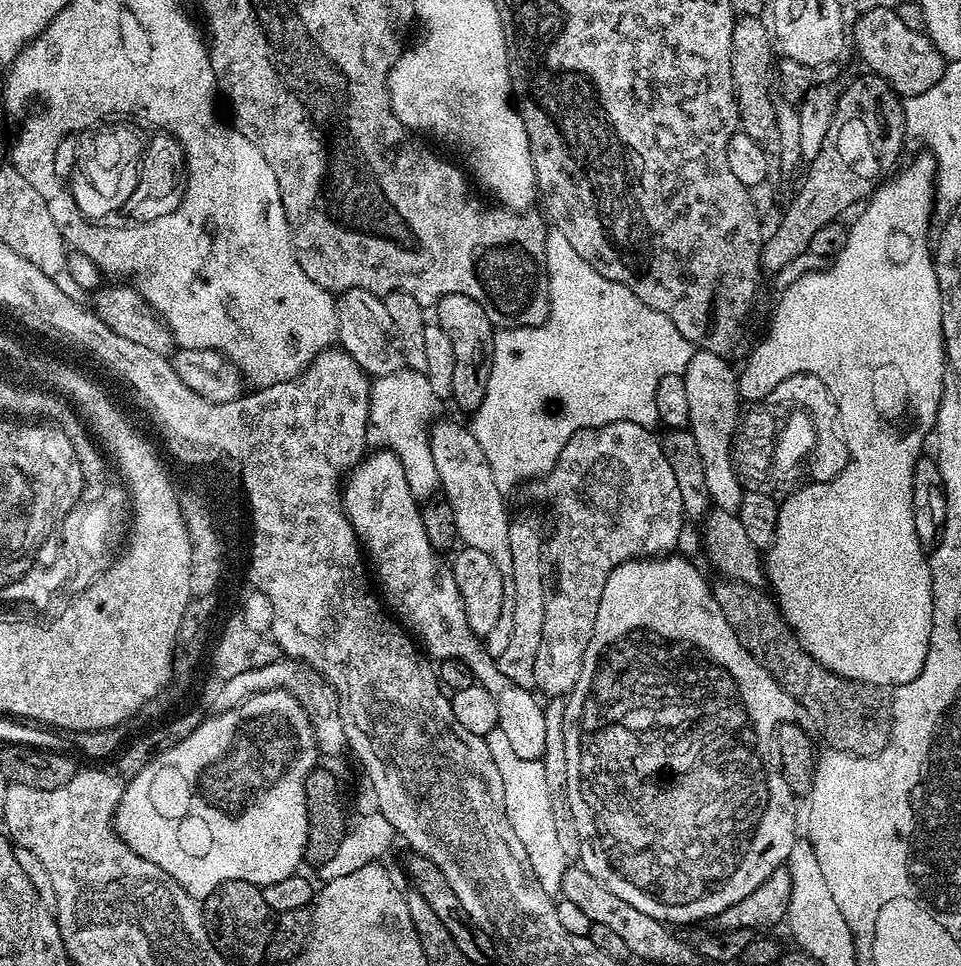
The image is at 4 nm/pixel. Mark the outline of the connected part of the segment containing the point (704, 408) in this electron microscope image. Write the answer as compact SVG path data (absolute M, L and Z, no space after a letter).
M693 351L688 365L682 373L689 402L690 429L698 454L702 458L702 470L706 478L709 501L723 511L735 513L740 507L742 481L732 466L734 433L738 428L736 400L738 401L738 376L719 352Z

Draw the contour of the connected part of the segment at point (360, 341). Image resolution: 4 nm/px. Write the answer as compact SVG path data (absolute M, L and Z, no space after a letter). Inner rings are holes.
M350 288L343 293L342 302L336 306L336 327L339 329L339 343L369 377L393 376L405 367L404 355L396 340L394 322L390 322L390 314L386 314L384 301L376 293L361 288ZM347 324L348 328L344 328Z

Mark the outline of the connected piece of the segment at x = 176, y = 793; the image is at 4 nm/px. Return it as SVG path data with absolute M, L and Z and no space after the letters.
M276 686L267 692L259 692L249 700L244 700L238 706L217 711L217 716L201 719L200 725L182 742L178 742L170 750L156 756L143 768L137 776L131 777L124 784L124 793L116 807L114 827L118 835L146 862L154 862L174 882L178 882L191 896L200 902L204 897L215 893L227 880L246 880L251 884L273 884L282 882L282 878L293 875L296 868L304 860L304 847L308 841L308 815L306 814L306 798L304 797L304 780L317 763L318 748L315 743L300 748L298 741L292 737L292 711L298 708L298 701L290 692L285 692L283 687Z

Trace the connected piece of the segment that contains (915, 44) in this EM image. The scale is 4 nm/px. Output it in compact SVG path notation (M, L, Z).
M869 8L861 11L856 25L851 25L850 40L856 43L856 52L873 76L881 76L897 97L921 96L942 78L945 61L932 41L919 28L906 26L894 8Z

